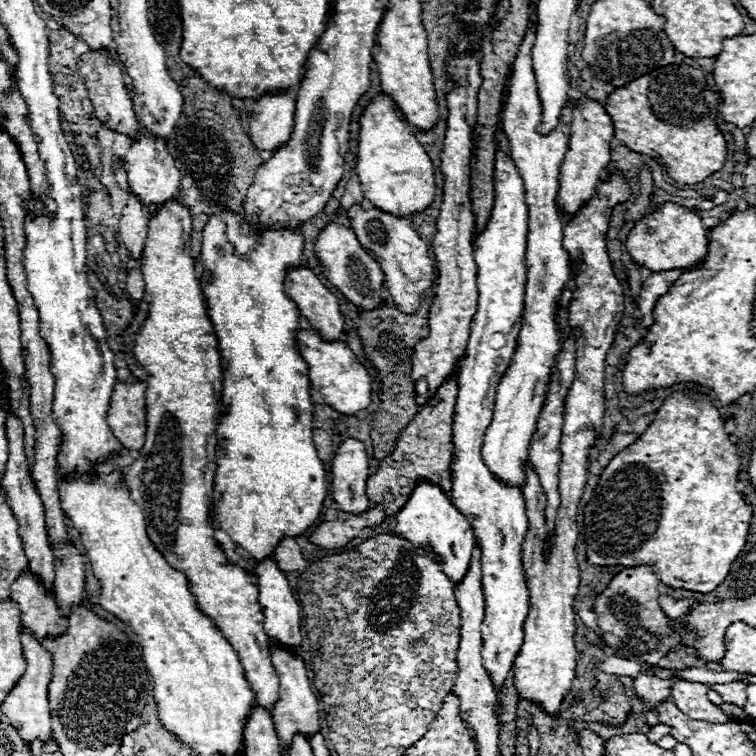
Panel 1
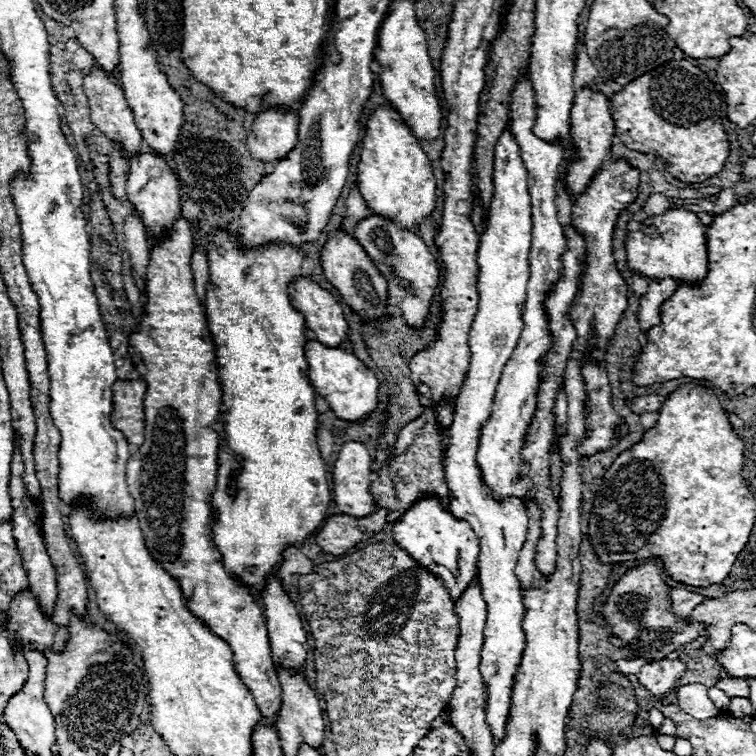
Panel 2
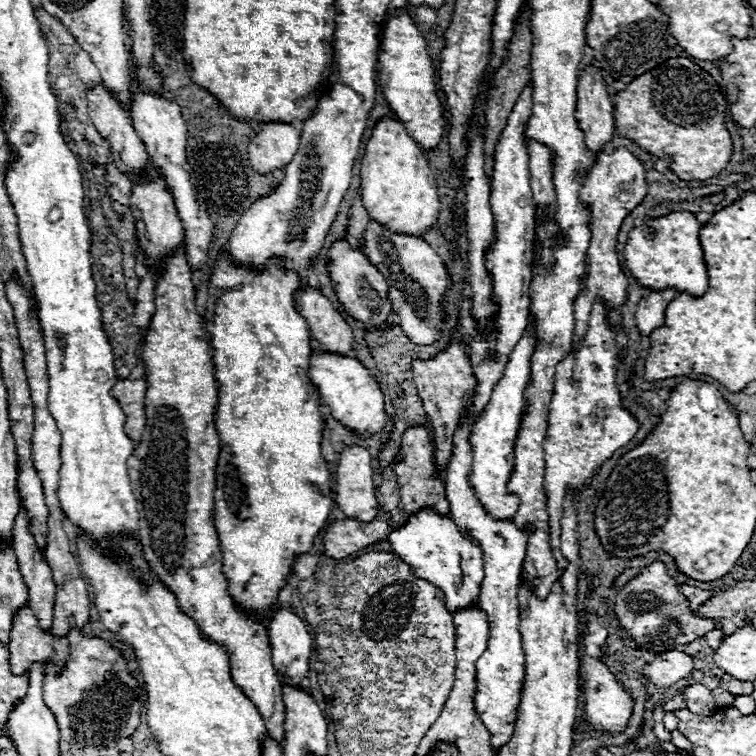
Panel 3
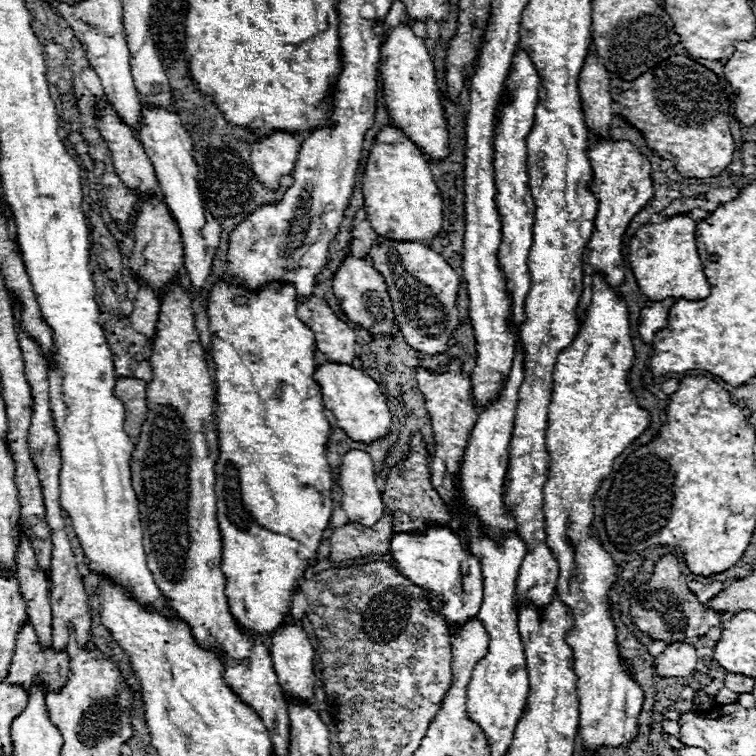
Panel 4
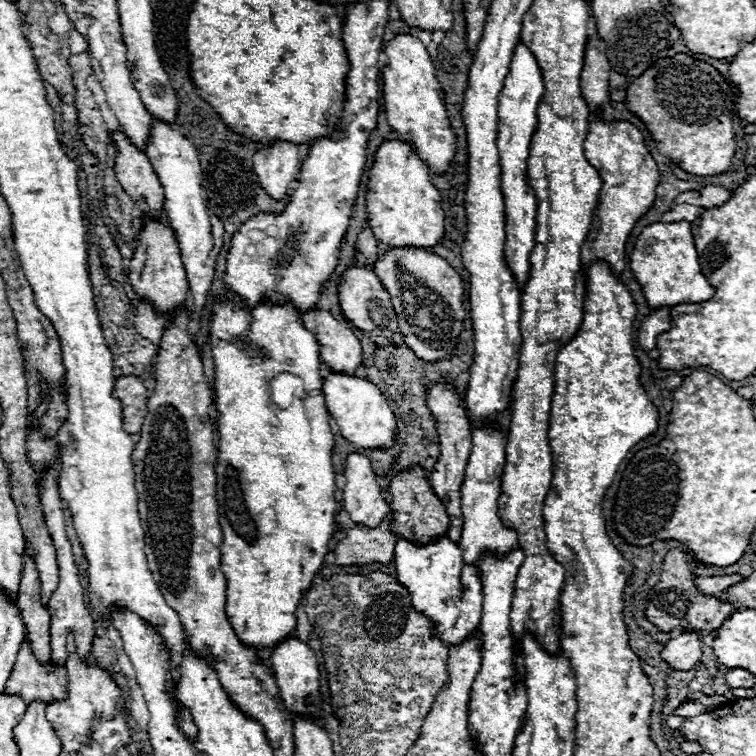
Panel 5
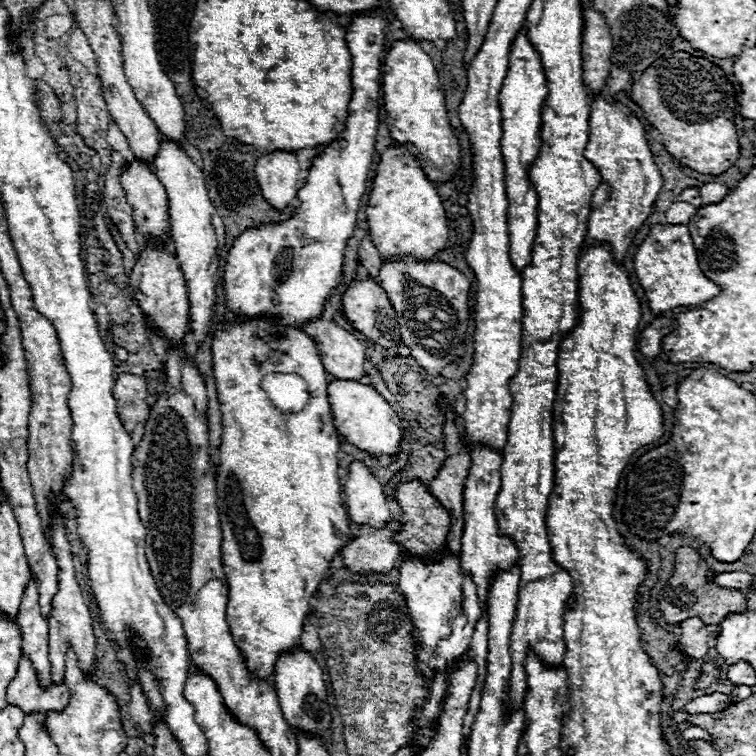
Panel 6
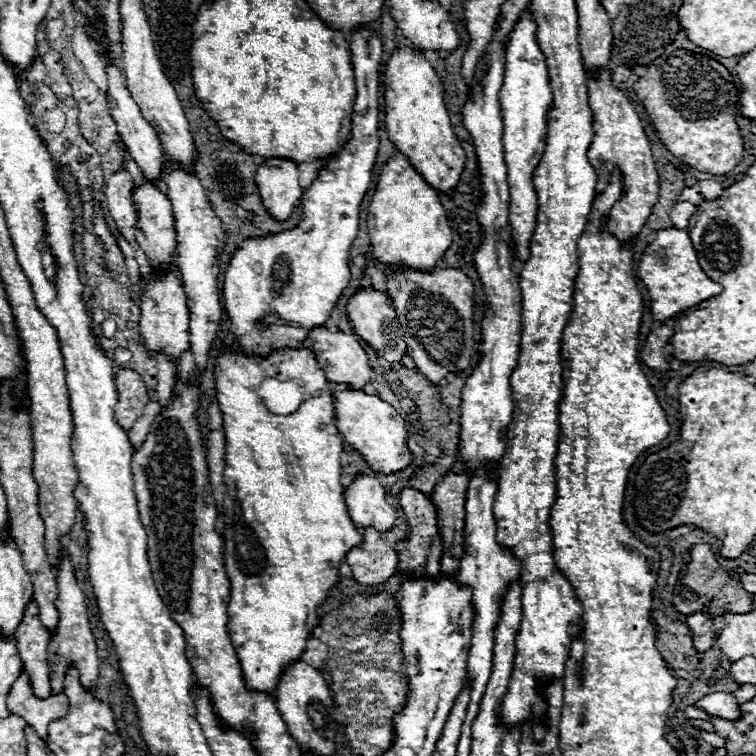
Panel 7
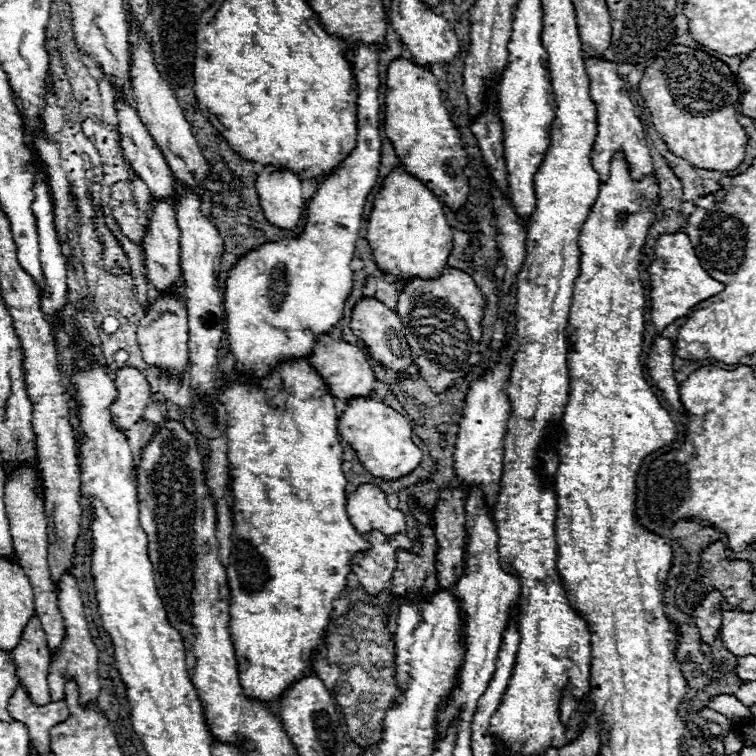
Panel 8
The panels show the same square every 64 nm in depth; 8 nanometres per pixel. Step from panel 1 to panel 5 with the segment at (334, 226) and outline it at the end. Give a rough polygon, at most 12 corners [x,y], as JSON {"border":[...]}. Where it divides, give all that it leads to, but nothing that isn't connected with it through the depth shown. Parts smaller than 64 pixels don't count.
{"border":[[358,262],[338,282],[344,316],[368,336],[398,332],[390,294]]}

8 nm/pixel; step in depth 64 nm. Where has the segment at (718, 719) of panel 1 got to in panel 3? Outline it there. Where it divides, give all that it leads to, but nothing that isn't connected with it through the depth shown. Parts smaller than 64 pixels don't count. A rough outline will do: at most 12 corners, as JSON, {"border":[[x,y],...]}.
{"border":[[702,684],[686,686],[686,708],[698,716],[716,712],[710,690]]}

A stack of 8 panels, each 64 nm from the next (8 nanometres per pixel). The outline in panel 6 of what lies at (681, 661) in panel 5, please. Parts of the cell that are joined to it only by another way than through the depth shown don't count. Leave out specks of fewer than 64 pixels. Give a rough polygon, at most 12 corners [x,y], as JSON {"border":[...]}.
{"border":[[684,620],[678,650],[698,660],[708,650],[706,626],[698,620]]}

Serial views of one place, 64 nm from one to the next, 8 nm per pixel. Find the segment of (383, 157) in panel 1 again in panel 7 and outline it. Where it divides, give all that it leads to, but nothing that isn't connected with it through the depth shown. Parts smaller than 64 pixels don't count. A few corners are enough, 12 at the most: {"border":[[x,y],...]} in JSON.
{"border":[[398,150],[368,206],[380,264],[432,270],[452,230]]}

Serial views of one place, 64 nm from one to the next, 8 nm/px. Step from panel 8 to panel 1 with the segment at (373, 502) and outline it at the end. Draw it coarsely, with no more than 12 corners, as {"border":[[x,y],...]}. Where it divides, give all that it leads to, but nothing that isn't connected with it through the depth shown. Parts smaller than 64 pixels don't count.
{"border":[[364,444],[336,450],[330,494],[342,512],[360,514],[370,468]]}

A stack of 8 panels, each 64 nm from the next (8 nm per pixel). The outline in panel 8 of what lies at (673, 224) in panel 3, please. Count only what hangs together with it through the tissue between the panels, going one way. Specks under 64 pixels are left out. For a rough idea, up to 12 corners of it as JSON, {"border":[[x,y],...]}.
{"border":[[684,232],[660,234],[650,318],[662,332],[724,284],[710,278]]}

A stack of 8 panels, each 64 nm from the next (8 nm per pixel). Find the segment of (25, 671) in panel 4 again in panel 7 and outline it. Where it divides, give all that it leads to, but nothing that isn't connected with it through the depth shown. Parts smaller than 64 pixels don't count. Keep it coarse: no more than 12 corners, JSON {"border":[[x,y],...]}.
{"border":[[22,670],[8,694],[8,710],[42,738],[48,724],[68,714],[68,696],[34,696]]}

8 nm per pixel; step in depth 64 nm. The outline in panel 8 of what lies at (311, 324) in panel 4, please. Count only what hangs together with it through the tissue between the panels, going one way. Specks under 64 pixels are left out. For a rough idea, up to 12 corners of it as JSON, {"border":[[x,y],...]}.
{"border":[[316,336],[312,364],[332,396],[370,396],[376,376],[362,348]]}

